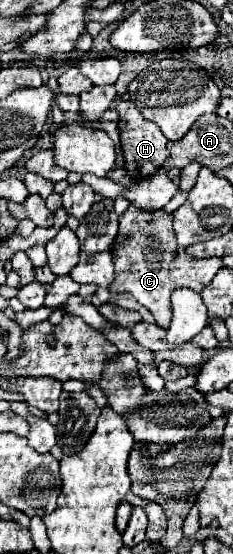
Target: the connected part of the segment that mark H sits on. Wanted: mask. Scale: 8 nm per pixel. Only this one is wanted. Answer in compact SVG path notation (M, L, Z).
M116 99L110 103L110 109L114 109L118 113L118 129L120 129L120 139L122 139L122 151L124 151L124 169L126 173L134 179L134 181L140 181L140 179L148 179L152 177L158 169L164 167L164 161L168 157L168 149L166 149L166 143L168 139L162 135L162 131L158 129L156 123L144 119L140 115L140 111L136 109L136 105L128 99Z

